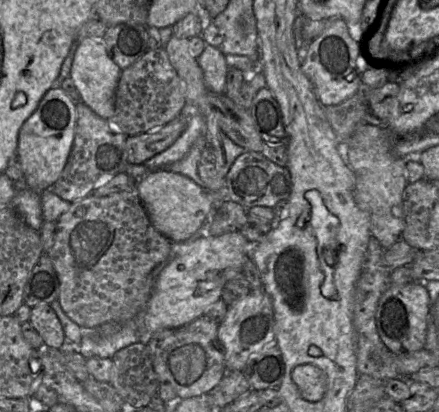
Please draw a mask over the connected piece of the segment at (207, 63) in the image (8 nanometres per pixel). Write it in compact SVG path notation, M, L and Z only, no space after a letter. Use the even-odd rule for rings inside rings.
M206 44L197 61L203 71L206 86L214 93L224 94L229 68L225 54L218 48Z

